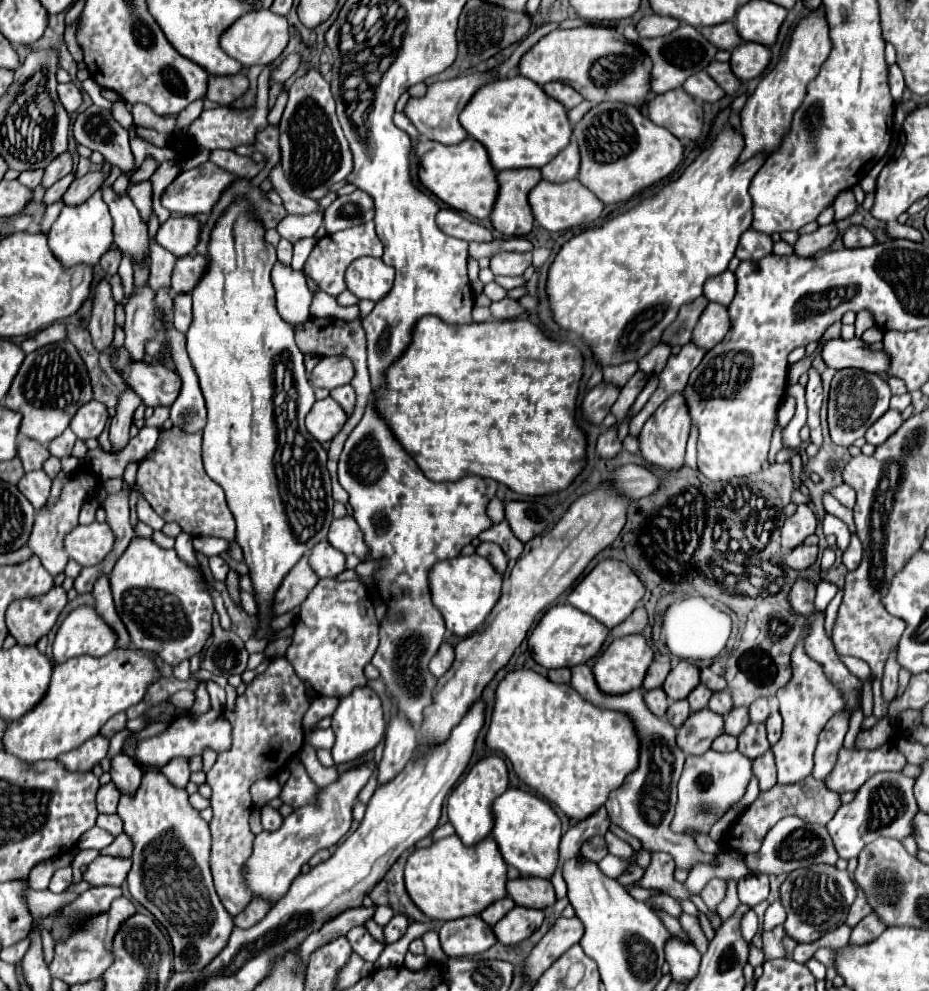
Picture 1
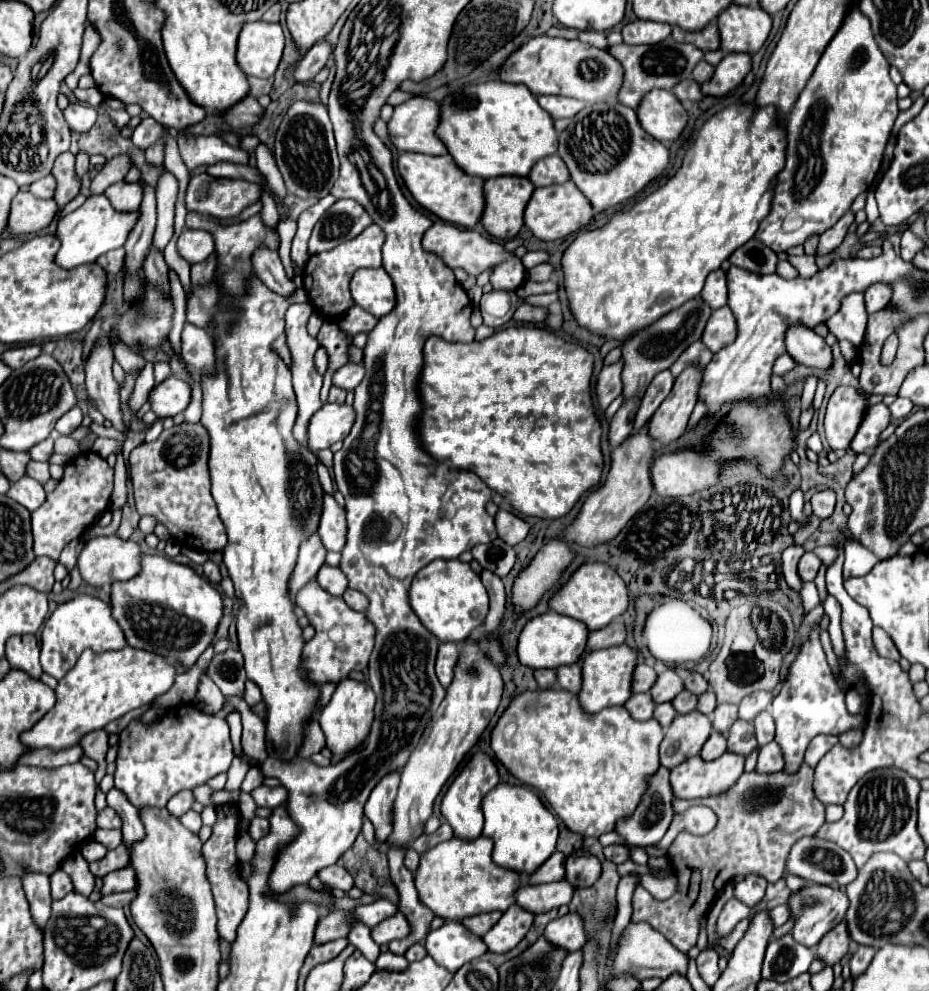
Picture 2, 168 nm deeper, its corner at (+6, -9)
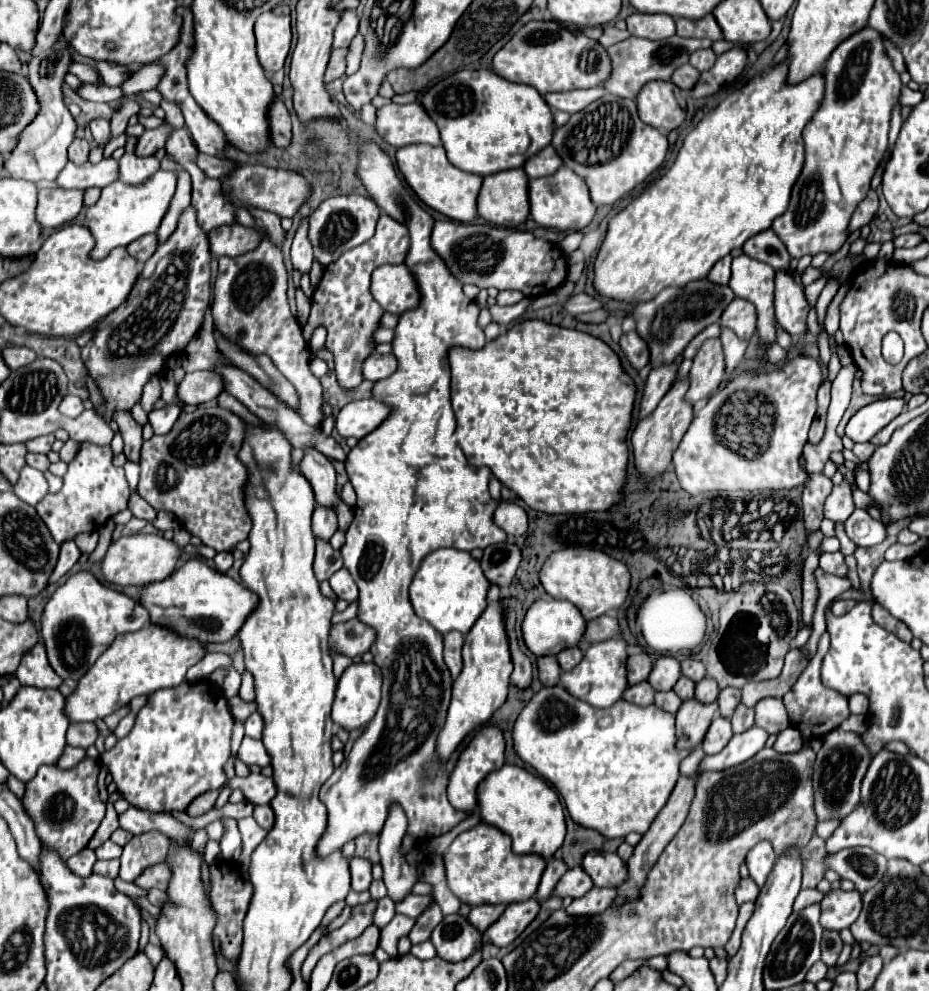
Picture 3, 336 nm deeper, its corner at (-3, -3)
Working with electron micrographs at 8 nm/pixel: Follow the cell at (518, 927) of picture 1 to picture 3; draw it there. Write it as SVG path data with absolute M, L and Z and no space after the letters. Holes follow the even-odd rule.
M536 898L518 904L508 904L502 918L498 918L498 922L494 922L494 926L490 926L490 930L484 932L484 936L494 946L508 946L526 930L526 926L536 918L538 912L540 902Z

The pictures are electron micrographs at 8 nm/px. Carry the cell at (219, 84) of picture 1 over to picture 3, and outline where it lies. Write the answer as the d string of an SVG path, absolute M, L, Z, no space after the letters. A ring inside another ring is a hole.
M274 100L268 110L268 124L270 124L270 138L276 146L286 146L292 136L292 126L290 126L290 114L282 100Z

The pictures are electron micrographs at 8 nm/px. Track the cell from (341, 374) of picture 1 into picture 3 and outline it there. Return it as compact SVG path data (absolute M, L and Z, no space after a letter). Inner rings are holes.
M370 354L362 364L362 378L376 382L390 376L396 370L394 354Z

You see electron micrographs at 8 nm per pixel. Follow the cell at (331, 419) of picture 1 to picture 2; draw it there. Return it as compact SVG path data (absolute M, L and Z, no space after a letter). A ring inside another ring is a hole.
M325 404L309 422L309 450L317 452L343 440L351 432L353 420L353 406Z

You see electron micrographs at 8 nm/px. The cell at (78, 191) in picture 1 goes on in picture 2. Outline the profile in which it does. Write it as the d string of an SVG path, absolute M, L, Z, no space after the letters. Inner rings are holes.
M119 154L119 156L111 158L103 166L103 170L95 176L95 180L91 184L91 192L93 194L103 194L109 184L115 184L115 182L123 180L127 176L127 172L131 170L131 166L133 166L133 160L127 154Z

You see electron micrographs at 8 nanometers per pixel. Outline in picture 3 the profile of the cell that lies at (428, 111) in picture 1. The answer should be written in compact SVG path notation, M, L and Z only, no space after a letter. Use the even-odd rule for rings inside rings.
M422 102L388 104L378 110L378 134L392 146L402 148L408 144L440 146L440 134L434 120L430 120Z

